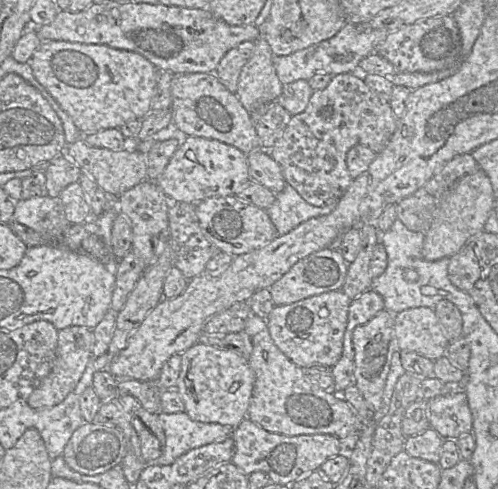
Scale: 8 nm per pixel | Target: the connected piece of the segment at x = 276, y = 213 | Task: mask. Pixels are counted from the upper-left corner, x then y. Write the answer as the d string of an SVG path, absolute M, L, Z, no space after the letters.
M286 185L276 195L275 202L266 209L278 235L285 235L311 218L330 214L335 205L324 207L313 206L291 186Z

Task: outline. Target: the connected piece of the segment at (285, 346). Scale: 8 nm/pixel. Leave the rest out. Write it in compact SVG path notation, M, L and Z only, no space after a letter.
M341 289L274 306L267 319L270 336L281 352L301 368L313 365L333 367L342 355L351 301Z

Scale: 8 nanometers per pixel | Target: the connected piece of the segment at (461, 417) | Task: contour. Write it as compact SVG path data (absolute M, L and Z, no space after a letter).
M464 391L437 396L428 401L428 418L443 439L457 440L472 432L472 415Z

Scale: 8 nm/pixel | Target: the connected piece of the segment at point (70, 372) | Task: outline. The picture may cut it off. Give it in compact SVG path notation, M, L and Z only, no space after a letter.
M70 326L58 331L56 356L50 373L27 398L31 408L50 408L61 403L76 387L87 364L92 359L93 329L84 326Z

